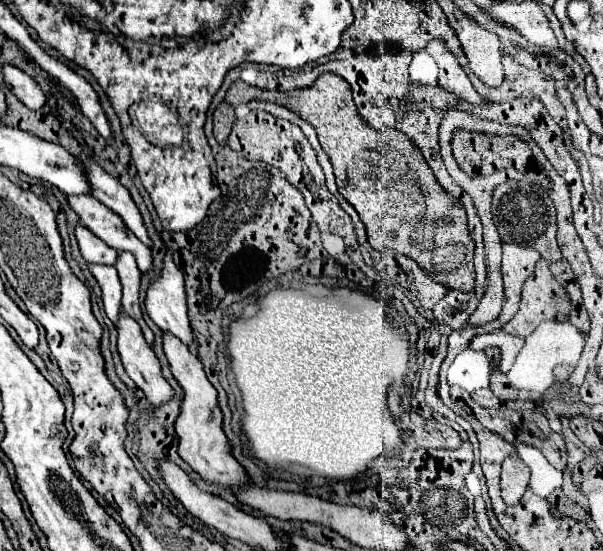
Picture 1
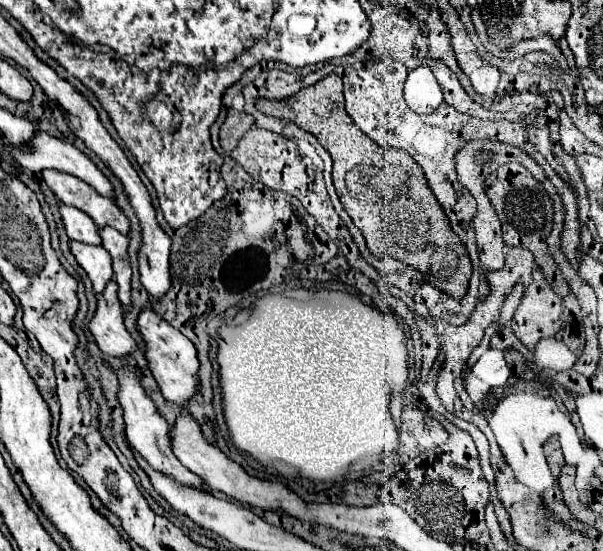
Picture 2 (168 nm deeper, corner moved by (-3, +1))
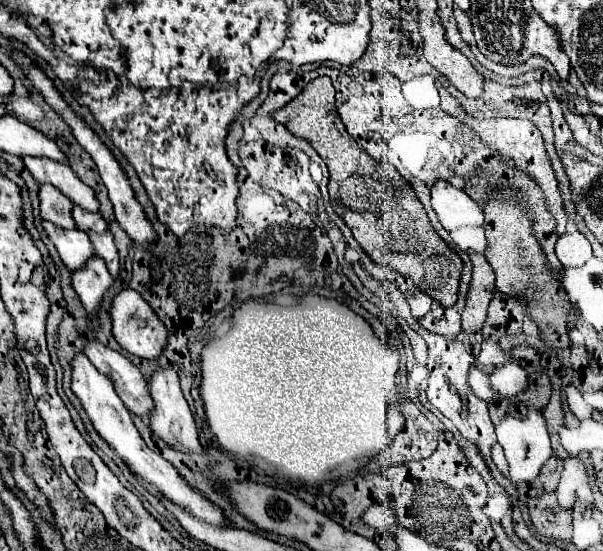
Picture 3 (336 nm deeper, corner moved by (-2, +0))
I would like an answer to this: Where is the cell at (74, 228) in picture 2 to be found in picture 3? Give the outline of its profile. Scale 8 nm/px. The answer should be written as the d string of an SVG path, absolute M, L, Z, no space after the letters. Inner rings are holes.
M42 183L38 187L38 199L40 199L42 219L58 223L58 227L74 227L74 223L70 219L72 201L66 199L56 187L50 187L48 183Z

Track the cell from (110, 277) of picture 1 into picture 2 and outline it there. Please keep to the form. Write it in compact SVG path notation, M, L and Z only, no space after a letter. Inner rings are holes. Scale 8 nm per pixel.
M71 242L71 252L89 274L97 294L103 294L107 284L113 280L115 272L111 270L111 256L101 246L87 246L81 242Z

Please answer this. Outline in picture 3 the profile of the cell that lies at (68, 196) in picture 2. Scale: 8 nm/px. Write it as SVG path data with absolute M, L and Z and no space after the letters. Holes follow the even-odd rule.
M22 155L20 159L38 183L50 183L60 193L64 193L72 203L78 203L80 207L86 207L88 211L94 213L98 211L94 189L84 185L66 163L56 163L48 161L46 157L30 157L30 155Z

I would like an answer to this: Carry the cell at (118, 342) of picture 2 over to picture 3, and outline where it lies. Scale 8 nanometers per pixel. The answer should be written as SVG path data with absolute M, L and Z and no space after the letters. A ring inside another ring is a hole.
M90 257L82 269L72 271L72 287L90 313L92 321L96 321L100 299L110 285L112 275L106 271L106 263L102 263L98 257Z

